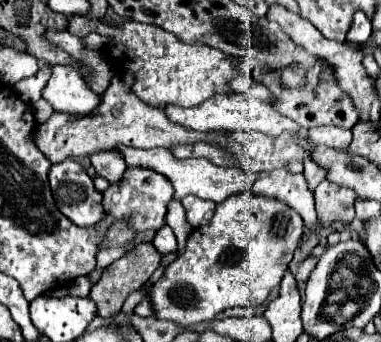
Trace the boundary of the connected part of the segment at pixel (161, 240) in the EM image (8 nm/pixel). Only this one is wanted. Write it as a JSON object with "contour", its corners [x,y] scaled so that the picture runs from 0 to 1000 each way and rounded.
{"contour":[[[446,661],[420,667],[420,673],[409,678],[399,713],[404,713],[409,731],[425,737],[425,743],[446,743],[446,737],[457,737],[457,731],[462,731],[462,690],[457,690],[451,667],[446,667]]]}

